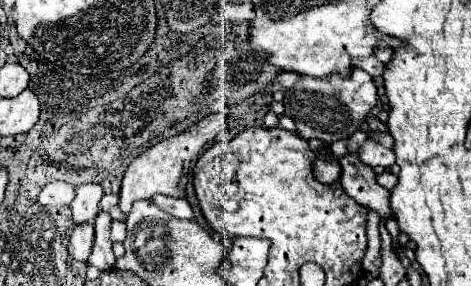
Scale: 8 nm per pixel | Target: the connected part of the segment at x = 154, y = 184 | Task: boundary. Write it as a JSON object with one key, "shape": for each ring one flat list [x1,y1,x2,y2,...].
{"shape":[[213,113,211,117,203,117,203,121,197,121,191,129,187,129,187,133,179,133,175,137,163,139,161,143,153,145,151,149,143,151,139,157,135,157,129,163,129,167,127,167,127,171,123,175,123,181,121,181,121,191,119,191,119,207,121,207,121,211,127,215,133,201,151,199,157,193,163,193,163,195,169,195,169,197,181,197,183,189,179,187,179,181,183,177,185,163,189,165,195,155,203,153,207,143,217,139,221,129,227,129,225,117,219,115,219,113]]}

